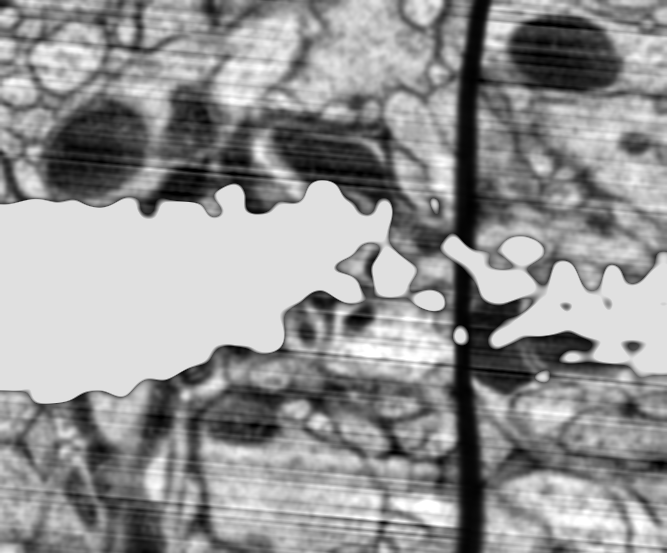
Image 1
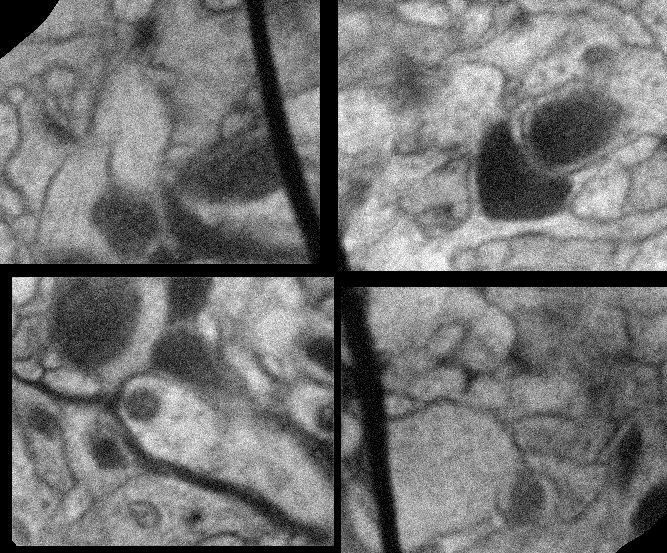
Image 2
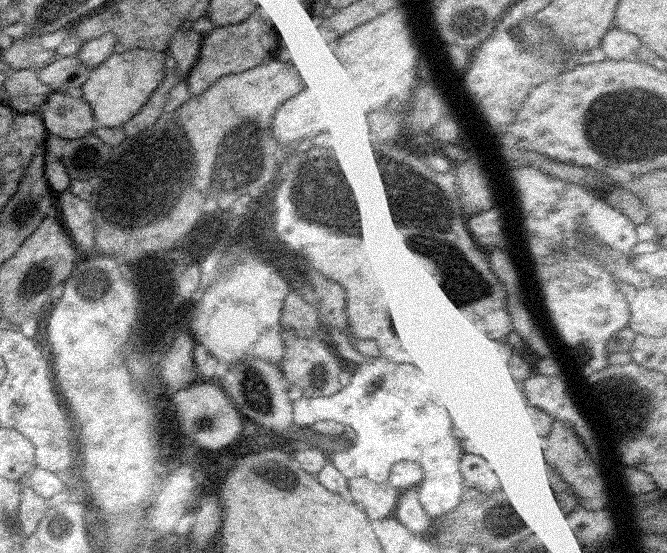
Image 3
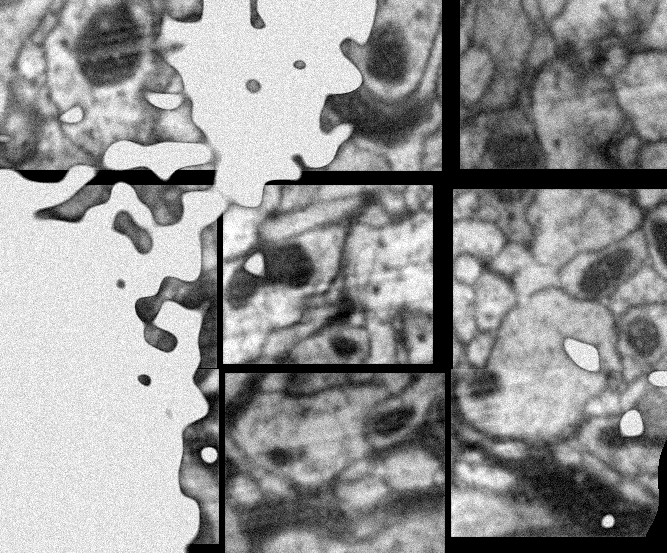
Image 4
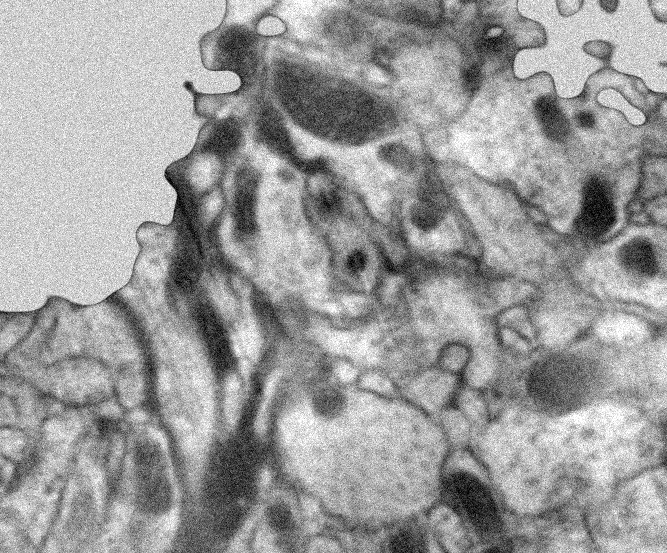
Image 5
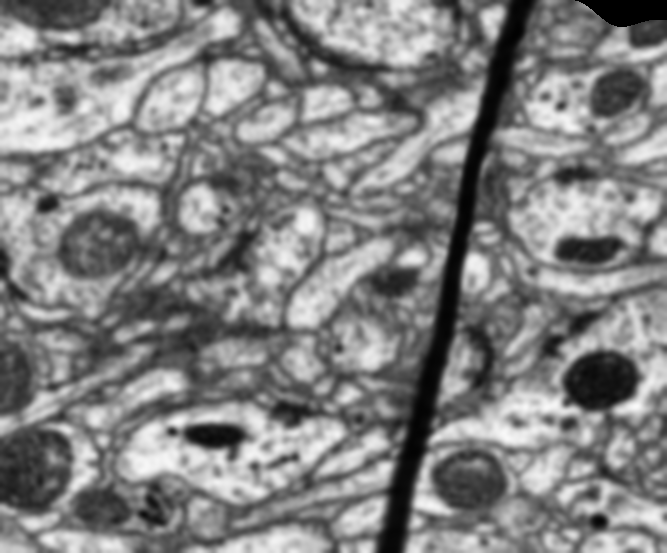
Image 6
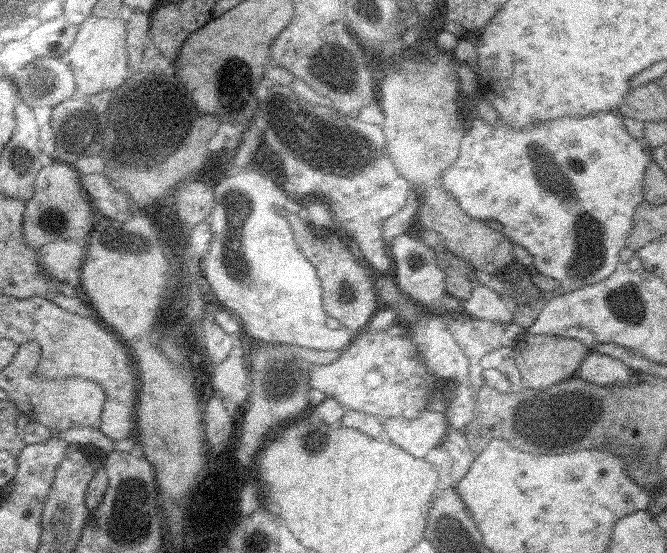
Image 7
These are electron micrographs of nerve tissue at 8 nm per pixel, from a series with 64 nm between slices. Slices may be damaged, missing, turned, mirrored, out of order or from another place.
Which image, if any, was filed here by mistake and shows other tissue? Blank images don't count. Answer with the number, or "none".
6

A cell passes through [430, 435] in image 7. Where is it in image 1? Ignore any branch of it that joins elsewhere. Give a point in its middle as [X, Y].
[358, 428]

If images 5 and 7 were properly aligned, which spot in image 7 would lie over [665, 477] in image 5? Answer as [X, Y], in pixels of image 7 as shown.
[645, 524]

